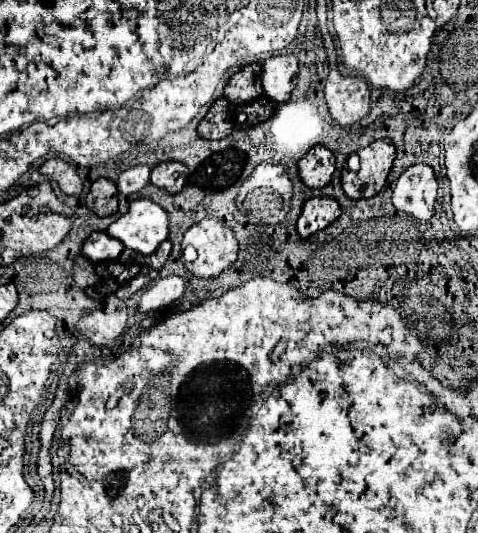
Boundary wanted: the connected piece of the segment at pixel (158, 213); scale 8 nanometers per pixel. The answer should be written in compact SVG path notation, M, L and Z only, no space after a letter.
M133 200L129 210L115 220L105 234L117 238L125 248L141 254L153 254L167 240L167 212L151 200Z

